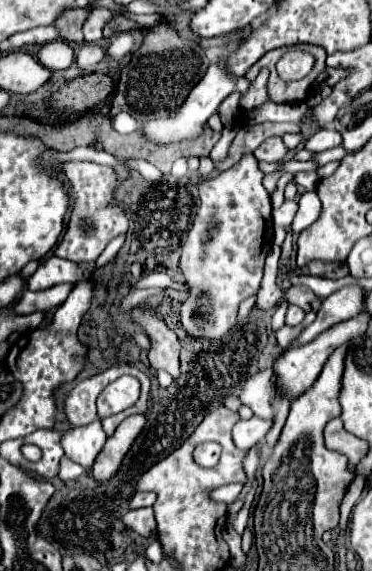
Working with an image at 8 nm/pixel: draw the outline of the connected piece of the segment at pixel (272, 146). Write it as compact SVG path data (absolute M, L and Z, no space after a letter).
M274 135L274 137L268 137L256 151L254 151L254 157L260 159L260 161L268 161L268 163L278 163L282 161L286 155L288 149L282 143L282 137Z

